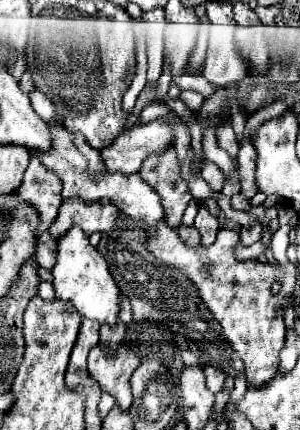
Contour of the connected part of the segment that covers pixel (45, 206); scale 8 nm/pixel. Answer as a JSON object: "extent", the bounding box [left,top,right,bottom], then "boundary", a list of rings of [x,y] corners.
{"extent":[17,158,63,234],"boundary":[[[31,158],[25,178],[17,190],[17,200],[19,202],[29,202],[29,206],[35,206],[39,212],[39,226],[35,234],[43,234],[49,230],[49,226],[57,218],[57,210],[63,202],[61,196],[61,180],[47,170],[37,158]]]}

